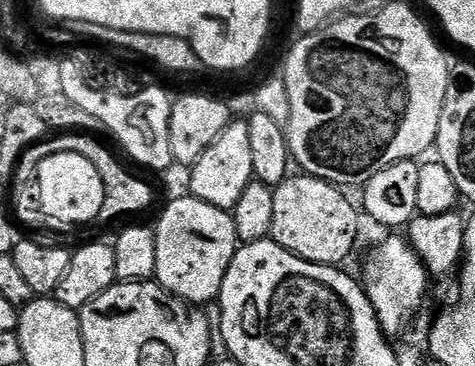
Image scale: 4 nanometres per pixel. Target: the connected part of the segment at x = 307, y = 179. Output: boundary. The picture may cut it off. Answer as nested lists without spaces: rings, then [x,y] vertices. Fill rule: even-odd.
[[[289,176],[284,179],[281,186],[274,189],[274,228],[270,235],[271,241],[276,242],[286,252],[296,254],[302,260],[313,262],[319,266],[339,267],[352,254],[356,246],[356,237],[360,234],[360,218],[362,214],[359,209],[352,207],[352,202],[347,198],[341,187],[333,186],[332,183],[313,178],[311,176]]]

